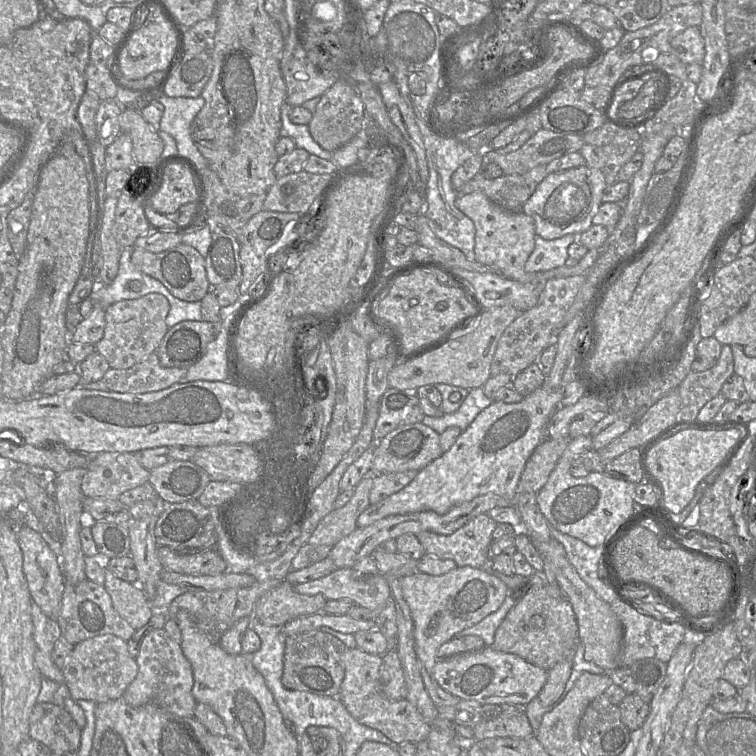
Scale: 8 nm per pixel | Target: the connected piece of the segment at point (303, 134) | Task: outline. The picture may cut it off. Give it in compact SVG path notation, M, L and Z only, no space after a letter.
M288 103L281 107L281 137L290 137L294 140L296 148L303 148L312 155L319 156L325 160L333 160L332 152L323 149L311 136L306 124L294 124L290 120L290 112L293 109Z

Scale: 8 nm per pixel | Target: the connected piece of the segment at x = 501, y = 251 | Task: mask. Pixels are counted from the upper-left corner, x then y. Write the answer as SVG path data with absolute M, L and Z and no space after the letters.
M482 192L458 196L456 206L475 225L474 253L476 261L494 269L494 272L490 273L500 274L505 278L520 283L545 283L552 278L575 275L585 275L586 277L587 271L594 265L600 254L599 248L590 249L574 267L563 265L547 271L529 273L525 271L524 266L535 247L536 232L533 218L522 211L512 213L503 209Z

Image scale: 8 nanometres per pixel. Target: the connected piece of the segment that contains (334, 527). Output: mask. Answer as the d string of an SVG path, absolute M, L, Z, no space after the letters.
M374 474L365 476L354 488L354 494L346 505L333 509L318 523L308 543L334 546L352 533L357 528L359 515L370 505L369 494L373 481Z

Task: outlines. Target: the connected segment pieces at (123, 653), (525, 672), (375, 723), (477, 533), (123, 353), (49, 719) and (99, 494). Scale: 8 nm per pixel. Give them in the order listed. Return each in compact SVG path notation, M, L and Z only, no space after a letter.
M105 634L76 644L62 670L71 698L100 703L123 696L137 676L138 664L129 654L127 641L112 634Z
M485 646L482 653L445 661L438 660L434 667L437 683L452 695L488 704L526 706L538 696L547 681L547 671L522 657Z
M358 647L348 648L343 655L343 662L345 677L338 698L354 719L382 732L396 744L427 740L433 727L423 719L417 708L407 699L392 700L384 695L381 684L382 656L367 653Z
M487 513L479 514L450 535L422 531L416 535L425 553L451 559L458 567L486 567L490 561L492 533L497 523Z
M149 293L133 300L121 300L105 309L105 330L102 339L95 344L98 351L108 362L110 368L128 369L146 359L156 351L168 331L166 317L170 310L167 298L159 293Z
M37 702L29 718L29 735L49 747L53 753L64 755L79 750L82 729L63 707L52 702Z
M101 452L89 456L90 463L81 484L81 490L85 497L117 500L123 492L134 489L149 481L150 471L138 462L134 453Z

